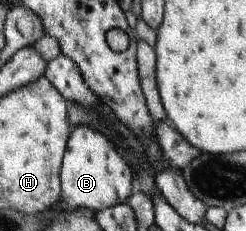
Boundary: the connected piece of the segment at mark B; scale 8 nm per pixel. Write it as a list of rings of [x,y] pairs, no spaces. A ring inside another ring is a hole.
[[[89,126],[71,127],[61,167],[59,168],[60,199],[75,208],[85,208],[93,214],[127,201],[131,195],[132,171],[120,151],[101,132]]]

